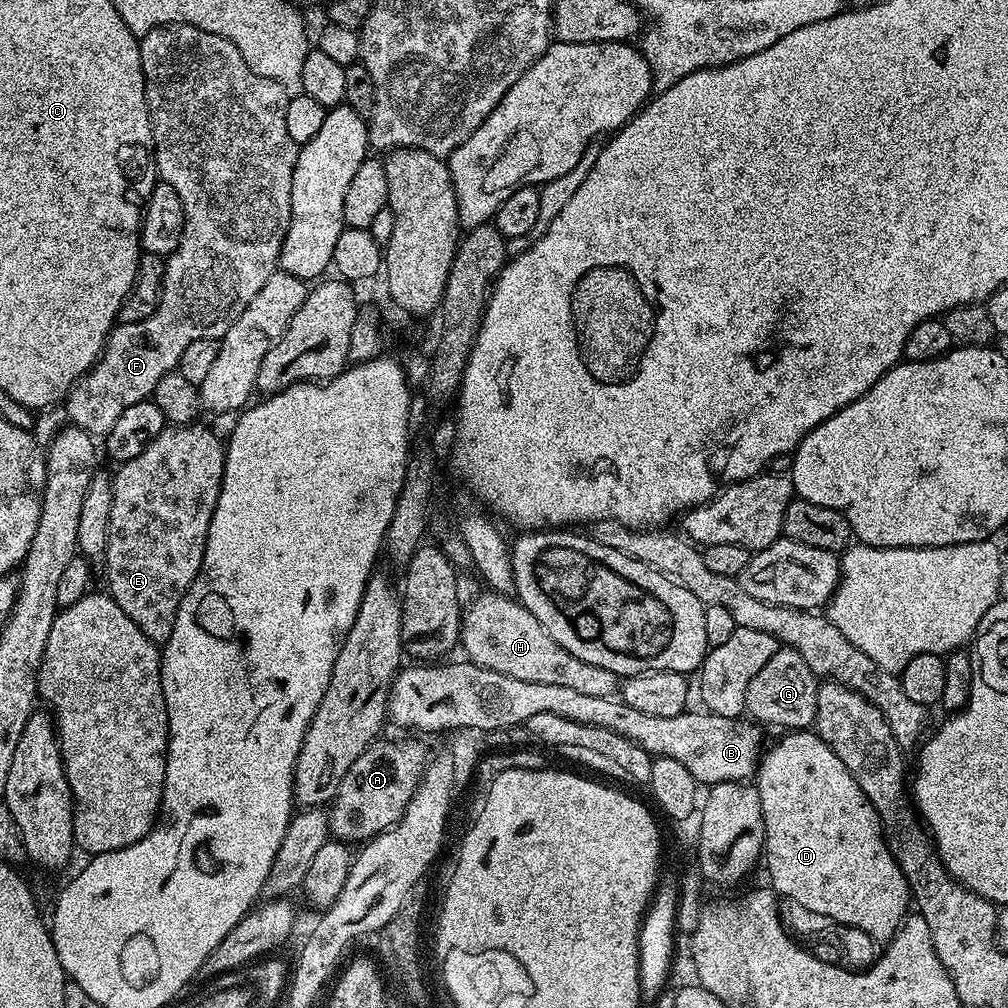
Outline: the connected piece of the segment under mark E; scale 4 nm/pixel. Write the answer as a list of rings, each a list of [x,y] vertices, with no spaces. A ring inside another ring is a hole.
[[[200,423],[174,424],[164,427],[162,434],[158,434],[158,438],[154,438],[154,442],[150,442],[150,446],[146,446],[146,450],[142,450],[142,454],[138,454],[138,458],[123,461],[117,467],[120,469],[111,477],[112,505],[110,506],[108,520],[108,544],[105,546],[102,559],[102,567],[104,566],[105,570],[108,571],[106,592],[114,602],[118,602],[118,606],[122,606],[122,610],[126,610],[126,618],[130,618],[130,622],[134,622],[134,626],[138,626],[138,630],[142,630],[142,634],[146,634],[146,638],[150,638],[158,646],[163,646],[170,638],[170,634],[174,630],[174,618],[178,614],[178,606],[182,602],[186,590],[192,585],[194,578],[200,572],[200,567],[204,561],[210,522],[218,502],[220,483],[224,477],[225,445],[206,425]]]

